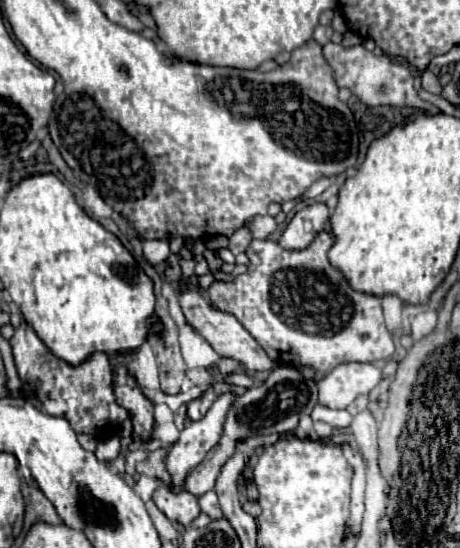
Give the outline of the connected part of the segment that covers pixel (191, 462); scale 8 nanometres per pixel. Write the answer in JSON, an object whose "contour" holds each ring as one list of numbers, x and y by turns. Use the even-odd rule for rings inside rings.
{"contour":[[232,393,220,395,220,397,214,401,214,405,210,407,210,411,208,411,200,421,188,423,188,425,184,427,184,431,180,433,180,439,170,447,168,457,166,457,166,469,168,469,170,477,172,477,172,483,170,483,172,491,180,491,180,489,182,489,186,475,188,475,188,473,206,457,206,453,220,441,220,437,222,437,222,425,224,425,224,419,226,419,226,413,228,413,232,401,234,401,234,395,232,395]]}

